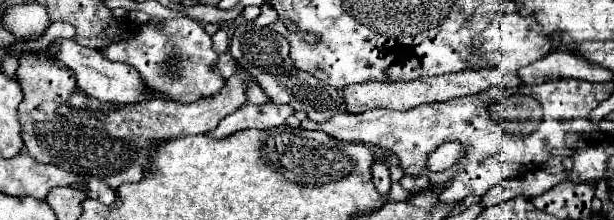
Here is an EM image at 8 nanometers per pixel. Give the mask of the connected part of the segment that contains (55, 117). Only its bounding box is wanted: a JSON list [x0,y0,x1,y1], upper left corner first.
[16,53,254,189]

